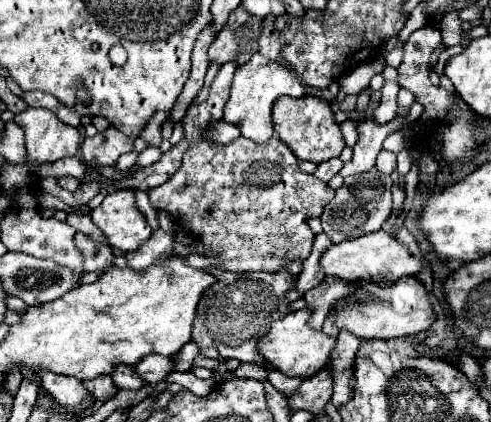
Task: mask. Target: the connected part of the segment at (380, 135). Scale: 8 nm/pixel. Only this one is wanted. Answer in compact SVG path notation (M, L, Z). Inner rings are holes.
M363 117L363 121L359 123L359 141L353 147L353 159L349 163L345 163L345 167L341 169L341 177L347 175L359 175L371 167L375 167L377 155L381 151L381 145L385 141L385 137L391 131L400 130L403 126L403 119L393 119L387 125L377 125L373 123L371 117Z

